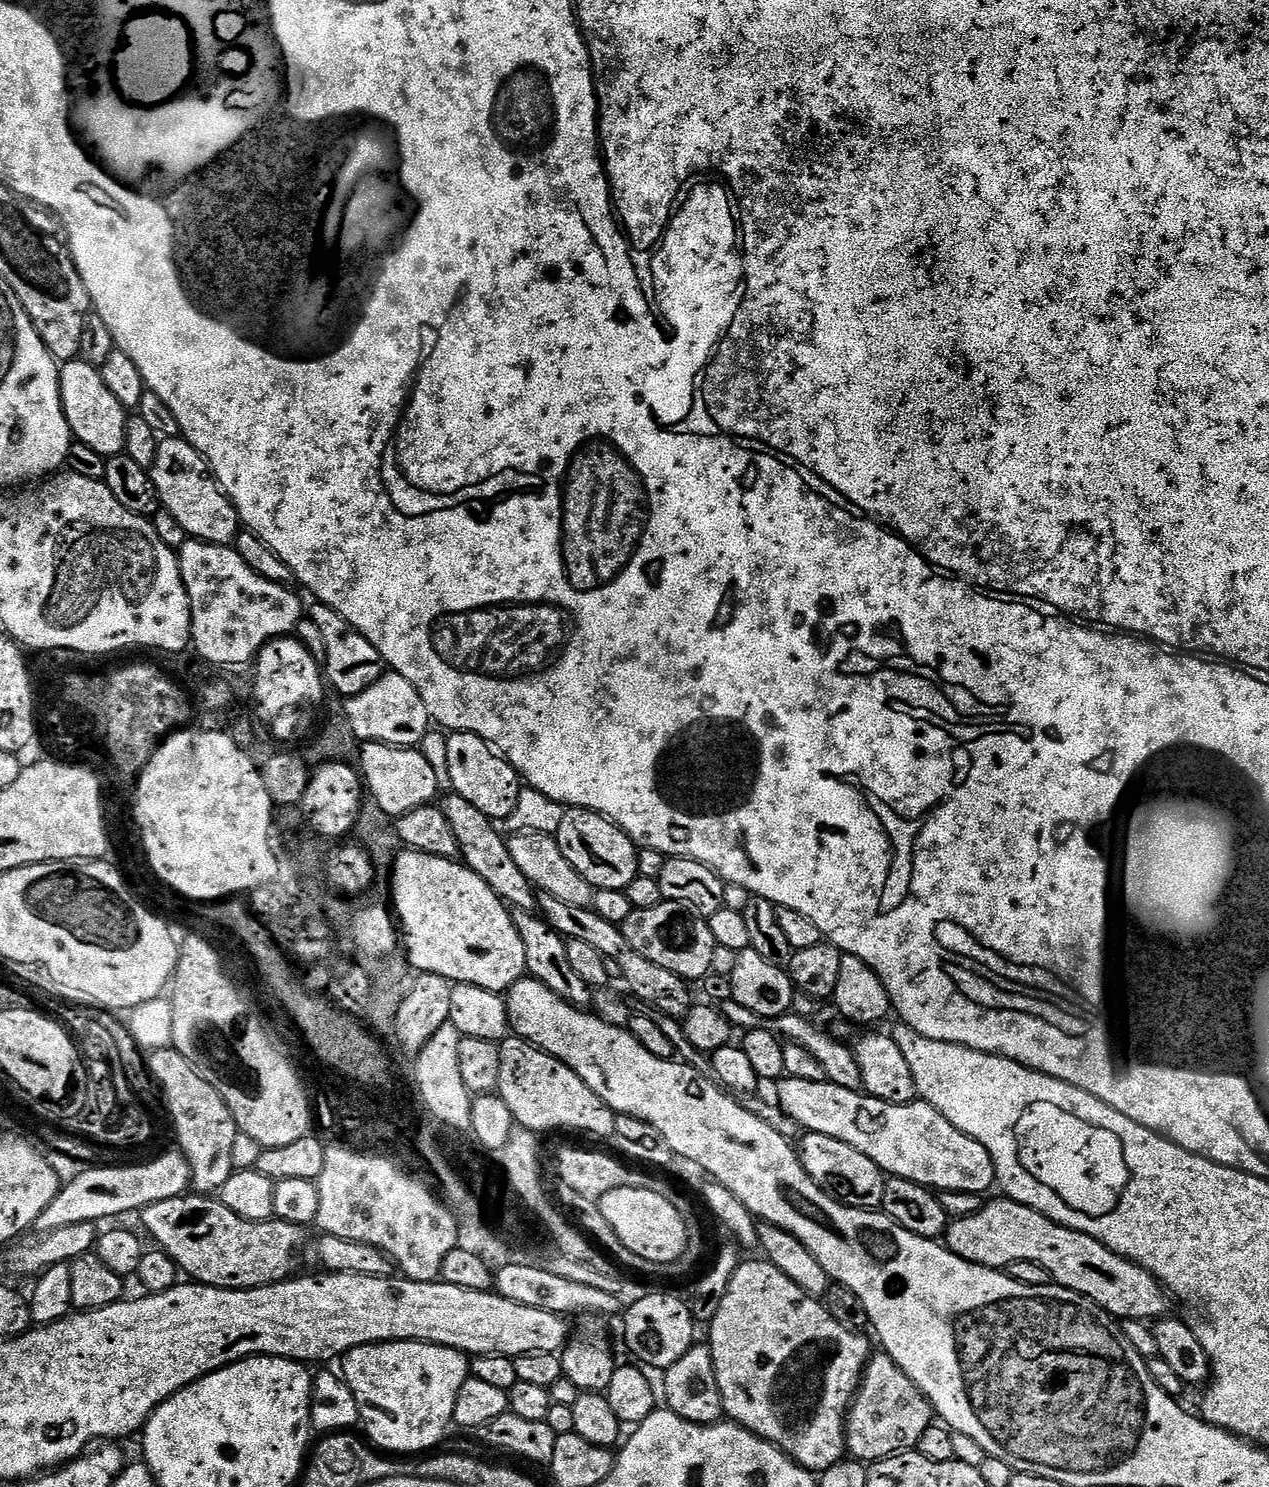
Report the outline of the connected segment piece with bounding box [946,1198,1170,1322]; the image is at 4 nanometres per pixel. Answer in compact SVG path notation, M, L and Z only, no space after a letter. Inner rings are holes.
M1007 1198L999 1199L992 1200L989 1204L987 1201L974 1214L953 1219L949 1223L946 1246L958 1258L983 1268L997 1270L1006 1270L1014 1262L1034 1262L1042 1266L1042 1270L1049 1272L1055 1283L1061 1284L1066 1290L1074 1290L1090 1298L1103 1312L1107 1312L1109 1316L1120 1322L1125 1320L1152 1322L1169 1311L1169 1293L1160 1287L1158 1281L1145 1268L1139 1268L1134 1262L1122 1258L1116 1252L1111 1252L1102 1242L1086 1234L1056 1224L1050 1218L1038 1214L1038 1210L1030 1210Z

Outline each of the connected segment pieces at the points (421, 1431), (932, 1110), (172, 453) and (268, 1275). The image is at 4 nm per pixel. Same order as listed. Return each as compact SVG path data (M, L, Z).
M417 1340L363 1344L344 1353L342 1363L344 1363L342 1379L354 1394L356 1405L360 1407L366 1424L368 1420L367 1439L384 1454L424 1454L435 1449L432 1447L449 1435L447 1432L448 1428L453 1427L452 1415L458 1390L462 1390L462 1382L470 1379L470 1360L465 1353L437 1344L423 1344Z
M788 1076L775 1085L775 1103L790 1118L800 1125L801 1129L846 1142L854 1150L862 1150L870 1162L874 1162L889 1177L898 1180L909 1180L923 1184L925 1188L942 1192L978 1192L987 1193L988 1187L996 1184L996 1167L982 1142L974 1142L962 1130L958 1130L934 1106L923 1102L911 1104L891 1104L865 1094L863 1091L846 1090L828 1082L828 1080L803 1080Z
M180 436L161 439L150 469L152 488L156 491L159 507L174 514L185 537L203 540L205 544L231 545L241 531L240 515L216 483L207 460L201 452Z
M185 1194L166 1198L166 1202L154 1202L139 1213L138 1219L144 1223L146 1231L159 1251L164 1252L184 1272L189 1281L209 1284L211 1288L261 1288L267 1284L281 1284L293 1275L296 1255L304 1244L305 1229L298 1224L282 1222L278 1219L250 1222L238 1218L234 1210L226 1210L219 1199L211 1195Z

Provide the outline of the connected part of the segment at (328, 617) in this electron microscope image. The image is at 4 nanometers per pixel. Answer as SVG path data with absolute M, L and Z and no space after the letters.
M313 603L313 608L307 609L307 619L314 622L318 628L318 634L322 636L322 646L324 654L322 657L322 672L326 677L327 687L333 688L340 695L340 698L357 696L366 690L366 686L373 684L378 677L383 676L386 665L380 659L378 650L370 646L370 642L361 632L350 627L333 608L328 608L322 603Z

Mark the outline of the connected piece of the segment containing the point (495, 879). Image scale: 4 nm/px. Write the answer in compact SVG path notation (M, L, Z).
M448 794L442 802L442 809L457 840L459 859L468 869L478 874L478 878L482 878L482 882L486 882L486 886L490 886L490 890L494 890L494 894L504 901L505 905L516 910L535 909L538 904L537 889L533 888L526 874L518 870L514 858L510 858L510 850L501 829L487 816L482 815L477 808L470 806L470 802L466 802L466 798L461 796Z

